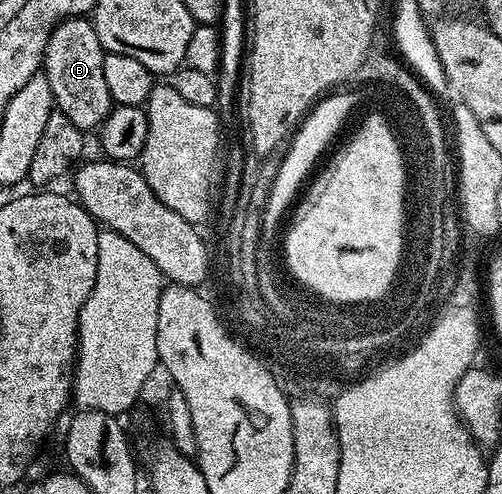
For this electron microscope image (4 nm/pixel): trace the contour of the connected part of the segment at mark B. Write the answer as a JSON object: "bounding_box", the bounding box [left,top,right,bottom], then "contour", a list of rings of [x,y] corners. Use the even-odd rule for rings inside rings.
{"bounding_box":[42,17,114,132],"contour":[[[69,17],[60,23],[52,32],[44,51],[42,72],[50,84],[55,107],[85,132],[99,129],[114,107],[106,78],[103,77],[105,55],[97,32],[85,17]]]}

